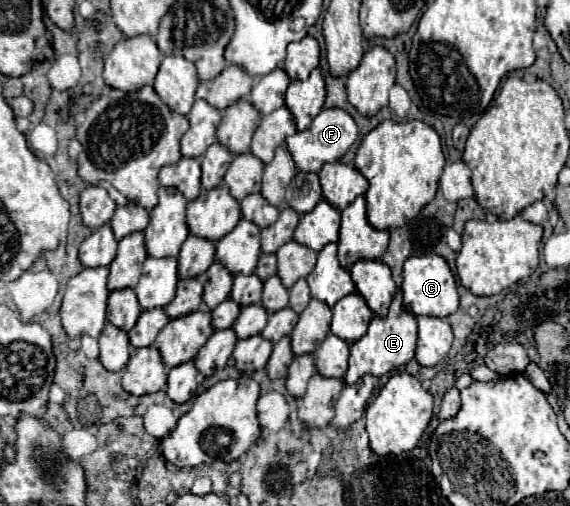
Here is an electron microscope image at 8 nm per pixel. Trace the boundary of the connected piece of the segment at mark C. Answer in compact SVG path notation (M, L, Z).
M423 255L423 257L409 257L403 267L403 283L401 283L401 293L403 293L403 307L413 313L415 317L419 315L429 315L429 317L449 317L451 313L457 311L459 307L459 295L455 287L455 277L443 261L443 257L435 255Z

